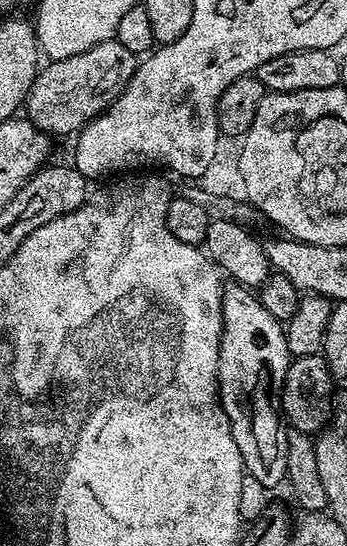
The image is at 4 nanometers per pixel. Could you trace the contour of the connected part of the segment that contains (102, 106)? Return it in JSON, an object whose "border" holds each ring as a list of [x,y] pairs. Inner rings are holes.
{"border":[[[116,39],[96,43],[96,47],[80,51],[80,55],[43,64],[25,99],[25,116],[43,133],[77,134],[93,117],[106,112],[106,108],[124,91],[139,64],[139,58],[128,51],[128,47],[120,47]]]}

